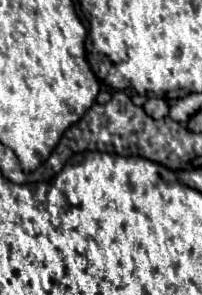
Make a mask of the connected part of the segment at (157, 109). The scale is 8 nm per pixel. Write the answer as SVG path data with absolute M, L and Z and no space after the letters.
M148 98L144 104L144 112L156 120L162 120L168 116L168 104L164 98Z

